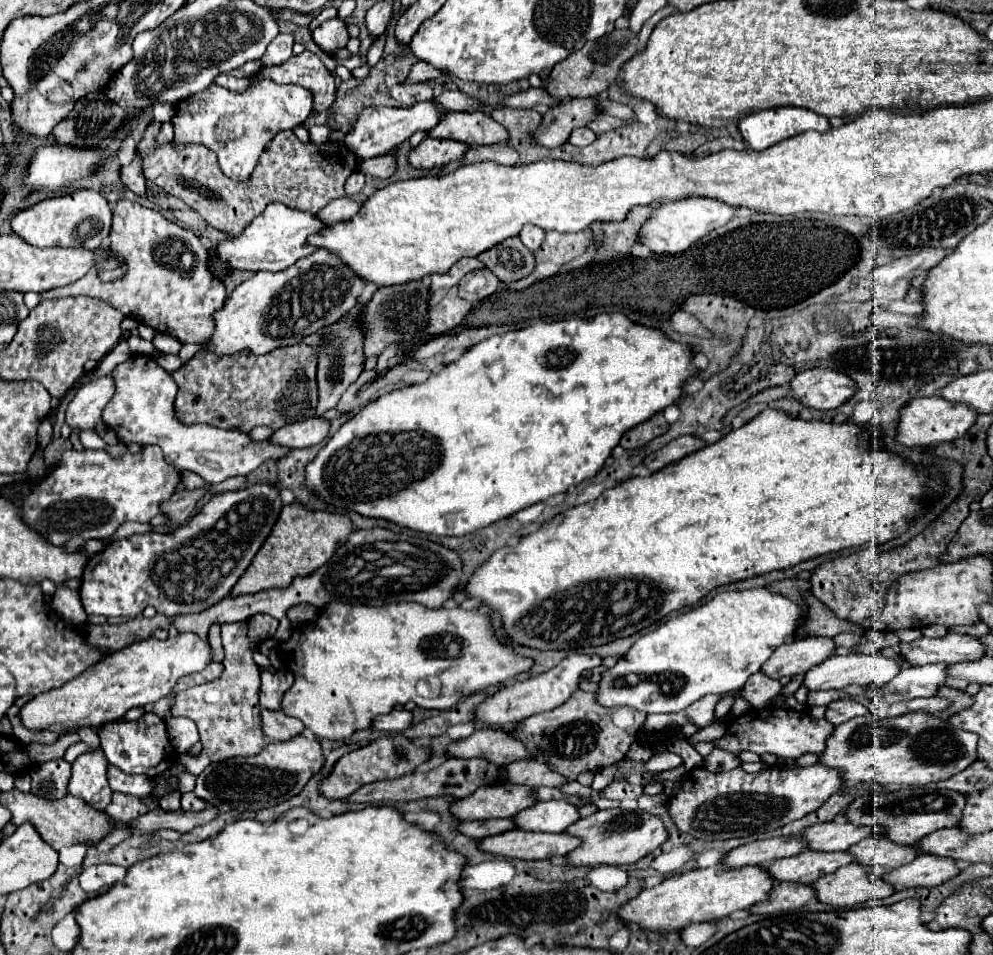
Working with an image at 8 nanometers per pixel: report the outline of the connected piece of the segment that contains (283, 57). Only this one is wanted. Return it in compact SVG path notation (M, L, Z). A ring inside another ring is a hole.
M279 33L267 47L265 55L261 57L263 65L281 65L291 57L291 47L293 47L293 37L291 34Z

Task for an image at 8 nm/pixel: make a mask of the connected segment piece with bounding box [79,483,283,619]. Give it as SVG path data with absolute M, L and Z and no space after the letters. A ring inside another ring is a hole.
M257 483L241 491L213 495L213 499L195 517L191 517L189 523L179 525L171 533L149 531L111 541L103 551L91 555L85 565L79 593L87 615L137 617L147 605L153 605L157 613L163 613L167 619L175 619L177 615L189 615L213 607L213 603L219 603L231 593L241 575L247 571L249 563L279 519L281 509L283 501L279 497L279 489L271 483Z

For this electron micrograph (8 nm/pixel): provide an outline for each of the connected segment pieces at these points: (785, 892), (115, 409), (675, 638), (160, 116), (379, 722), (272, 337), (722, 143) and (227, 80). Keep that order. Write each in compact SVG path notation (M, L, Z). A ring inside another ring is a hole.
M779 883L767 901L757 903L751 907L751 913L777 913L777 911L789 911L789 909L799 909L807 905L811 899L815 899L813 887L805 883Z
M131 355L125 363L113 369L115 395L103 409L102 420L111 427L119 441L139 443L139 445L159 445L163 449L165 461L179 471L193 471L205 479L205 483L221 483L229 477L249 475L261 463L269 459L281 459L291 453L287 447L277 447L267 441L253 441L247 433L225 431L211 425L181 425L175 419L173 401L177 395L177 385L167 371L163 371L155 357Z
M767 587L717 593L707 603L677 617L671 617L655 631L644 634L617 661L617 665L603 675L597 689L597 701L603 707L627 705L645 713L677 713L709 693L723 695L741 689L753 673L761 671L761 665L769 659L769 655L773 655L777 647L789 641L789 637L795 633L803 617L805 617L805 607L801 603L791 601L785 595L773 593Z
M157 103L157 107L153 107L153 119L159 121L159 123L171 121L173 119L173 111L175 111L173 103Z
M391 711L389 715L379 715L373 719L373 729L377 731L405 731L411 723L409 711Z
M325 249L303 257L287 271L255 273L243 281L225 301L223 309L215 313L215 333L209 339L211 351L217 355L233 355L251 349L251 353L263 355L277 347L295 345L303 337L339 323L343 315L357 305L365 285L365 279L357 279L337 255Z
M719 137L719 139L713 139L713 141L703 143L703 145L693 153L693 157L711 155L711 153L717 153L717 151L723 151L723 149L737 149L737 151L743 151L743 149L747 149L747 145L745 145L743 141L735 141L733 137Z
M229 73L217 75L215 83L221 85L221 87L227 87L227 89L231 89L231 91L245 91L245 89L249 87L249 79L237 79L237 77L229 75Z

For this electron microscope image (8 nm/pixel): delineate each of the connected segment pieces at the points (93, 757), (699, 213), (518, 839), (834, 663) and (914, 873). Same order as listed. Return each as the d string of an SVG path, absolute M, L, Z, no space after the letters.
M99 749L83 753L73 763L73 775L69 781L69 793L85 799L93 809L103 811L111 803L111 787L107 781L107 757Z
M699 197L681 199L679 203L665 203L641 225L639 243L643 247L651 249L653 253L669 253L669 255L685 253L701 237L705 237L707 233L725 225L733 217L733 211L735 211L735 207L729 207L715 199L699 199Z
M513 829L509 833L485 837L479 841L483 851L493 855L513 857L513 859L549 859L555 855L567 855L581 845L579 837L569 833L537 833L537 831L519 831Z
M835 655L831 659L827 659L825 663L813 667L809 673L805 673L805 681L803 685L809 691L819 691L819 689L843 689L847 685L875 685L875 687L885 687L885 683L889 683L889 679L897 677L901 673L903 667L909 667L909 663L905 661L903 655L897 657L883 657L883 655Z
M919 855L913 863L885 873L885 881L895 887L935 887L957 877L961 867L955 859L939 855Z

